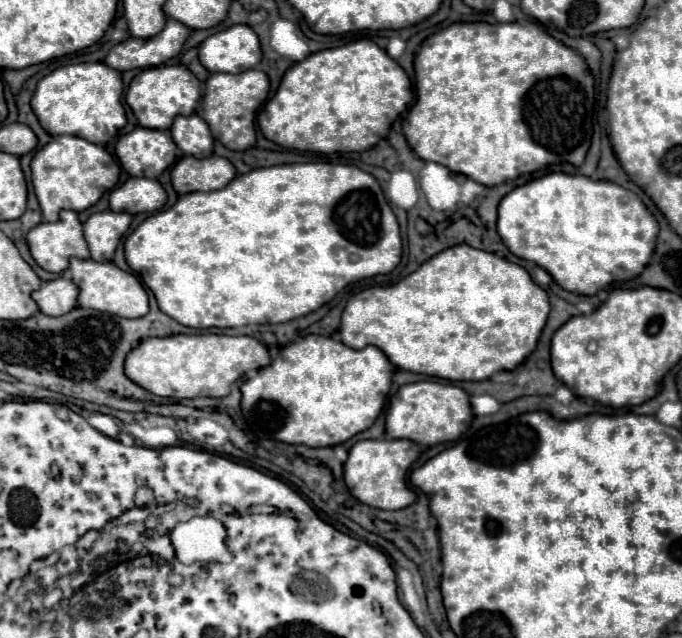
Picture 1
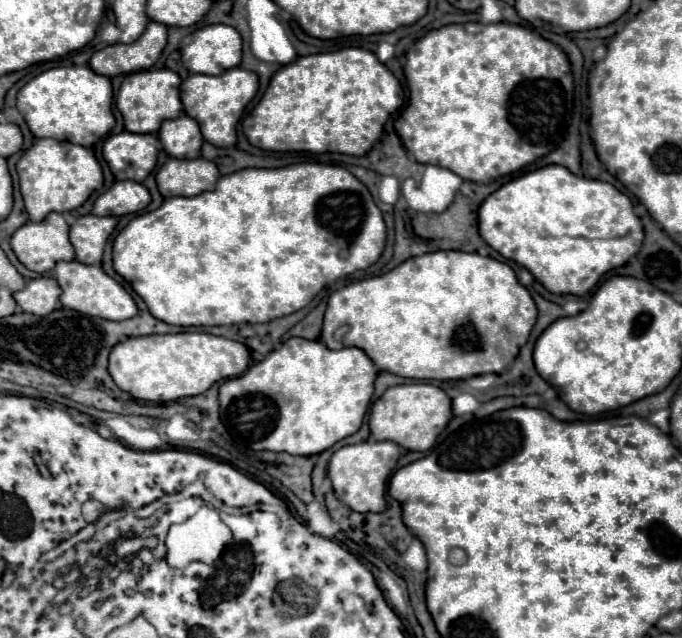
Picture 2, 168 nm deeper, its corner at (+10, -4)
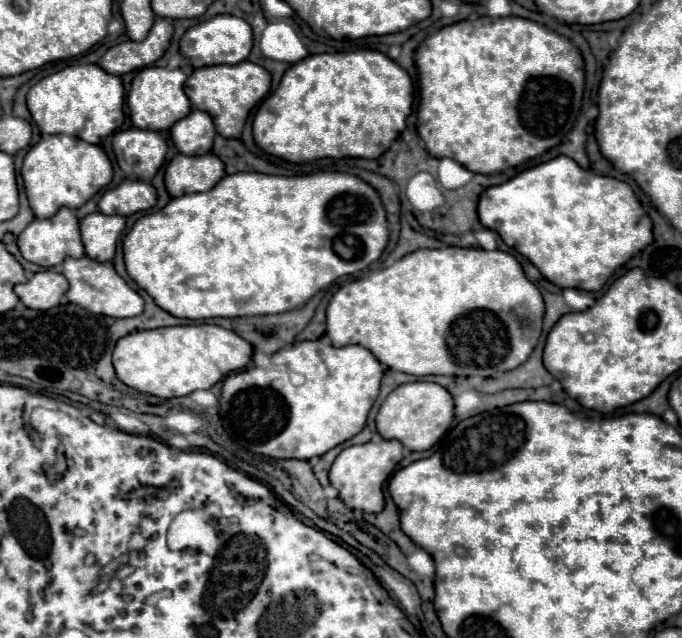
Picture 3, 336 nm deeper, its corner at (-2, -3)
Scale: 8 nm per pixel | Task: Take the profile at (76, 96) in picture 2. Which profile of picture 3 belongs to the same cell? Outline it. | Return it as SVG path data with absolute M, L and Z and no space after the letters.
M76 64L66 66L56 74L42 78L28 92L28 110L44 134L66 134L76 136L88 144L100 144L106 136L116 132L124 124L124 86L118 76L104 72L96 64Z

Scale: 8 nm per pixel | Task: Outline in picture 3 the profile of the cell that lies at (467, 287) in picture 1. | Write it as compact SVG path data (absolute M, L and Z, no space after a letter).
M440 248L416 250L392 266L366 278L344 284L330 300L328 338L334 346L360 344L368 348L382 366L412 376L496 376L518 368L534 350L544 318L540 290L524 276L520 262L502 250Z

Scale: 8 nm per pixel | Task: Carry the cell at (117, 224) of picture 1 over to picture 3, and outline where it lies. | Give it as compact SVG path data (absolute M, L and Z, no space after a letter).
M102 212L88 214L80 220L82 242L86 256L100 262L110 262L116 252L116 242L124 230L122 216L106 216Z

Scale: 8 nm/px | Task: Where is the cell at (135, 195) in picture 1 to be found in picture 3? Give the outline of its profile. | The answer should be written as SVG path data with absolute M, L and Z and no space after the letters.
M124 180L114 190L106 190L98 202L100 212L130 216L140 210L150 210L156 206L158 194L150 182Z

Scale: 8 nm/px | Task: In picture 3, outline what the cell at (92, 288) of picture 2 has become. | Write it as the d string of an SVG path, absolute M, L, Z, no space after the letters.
M82 256L78 260L74 258L66 258L62 266L64 266L62 274L66 276L66 280L70 282L70 290L66 292L66 298L92 312L92 314L104 314L104 316L112 316L112 318L130 318L130 316L138 316L144 310L144 300L138 292L134 292L114 270L112 262L108 264L100 264L88 256Z

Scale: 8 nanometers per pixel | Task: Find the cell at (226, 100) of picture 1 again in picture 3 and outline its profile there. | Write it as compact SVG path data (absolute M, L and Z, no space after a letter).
M240 62L236 66L206 66L192 72L186 80L186 96L196 110L208 112L214 120L216 132L224 138L240 138L250 110L268 94L270 72L252 62Z

